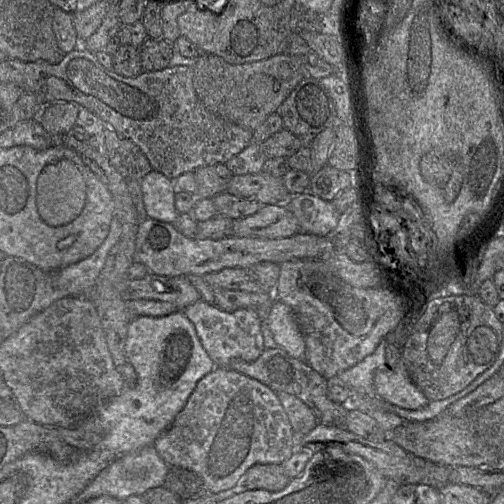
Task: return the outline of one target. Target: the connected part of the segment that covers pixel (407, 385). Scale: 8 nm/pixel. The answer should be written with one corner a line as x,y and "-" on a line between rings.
401,356
399,368
384,368
375,373
374,388
382,400
404,409
420,409
429,402
422,391
412,382
402,364

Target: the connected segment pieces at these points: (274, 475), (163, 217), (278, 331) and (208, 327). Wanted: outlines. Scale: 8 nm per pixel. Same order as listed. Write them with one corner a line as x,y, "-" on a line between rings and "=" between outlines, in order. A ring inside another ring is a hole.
256,464
250,467
239,482
239,489
263,489
277,492
284,489
290,482
282,464
=
152,170
141,180
141,191
148,218
173,224
179,213
175,208
173,180
=
276,299
265,321
278,348
282,348
295,359
305,359
305,340
288,305
=
199,300
182,310
193,323
202,346
213,361
215,367
228,367
233,359
253,362
259,358
264,348
261,330
262,320
252,309
238,309
228,313
215,304

